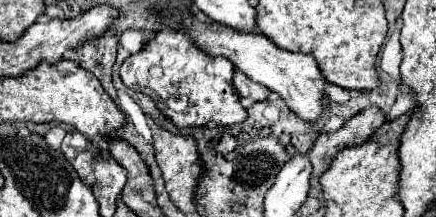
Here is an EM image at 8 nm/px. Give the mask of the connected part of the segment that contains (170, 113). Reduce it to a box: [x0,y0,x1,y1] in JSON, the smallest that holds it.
[121,26,271,130]

